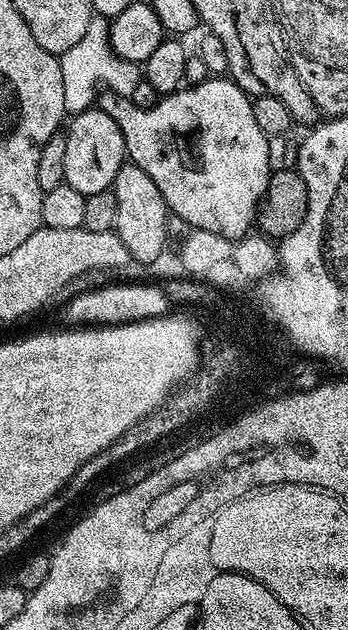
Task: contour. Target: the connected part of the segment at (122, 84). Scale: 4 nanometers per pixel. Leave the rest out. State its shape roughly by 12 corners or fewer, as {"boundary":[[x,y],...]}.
{"boundary":[[107,17],[59,55],[64,109],[75,116],[102,88],[130,96],[141,67],[122,60]]}

